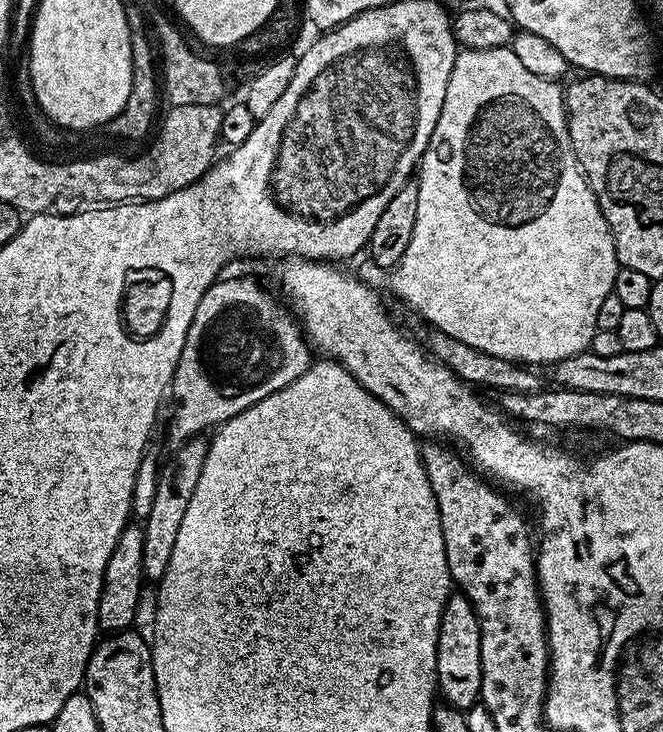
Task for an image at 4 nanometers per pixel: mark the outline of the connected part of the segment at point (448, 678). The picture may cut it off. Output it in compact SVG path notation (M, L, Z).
M463 594L449 596L438 634L436 655L438 692L453 708L467 710L480 700L482 690L482 634L476 612Z

